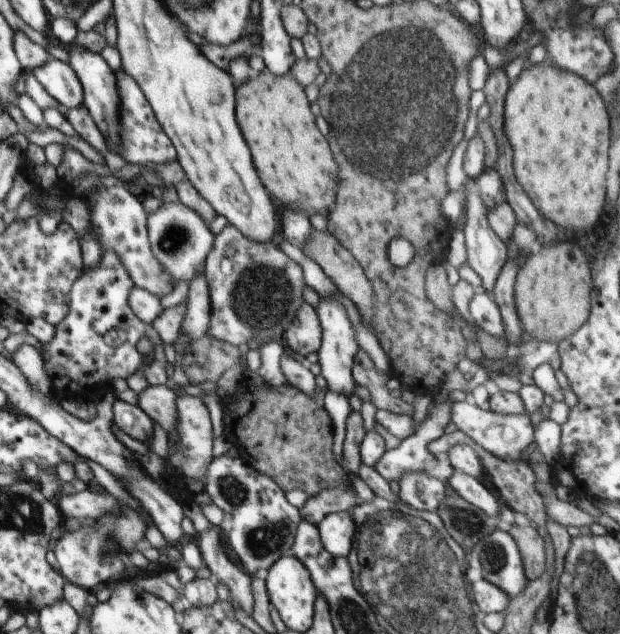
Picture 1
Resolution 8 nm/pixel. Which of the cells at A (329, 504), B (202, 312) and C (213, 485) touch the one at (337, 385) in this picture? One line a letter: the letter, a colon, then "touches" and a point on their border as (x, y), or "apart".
A: apart
B: apart
C: apart

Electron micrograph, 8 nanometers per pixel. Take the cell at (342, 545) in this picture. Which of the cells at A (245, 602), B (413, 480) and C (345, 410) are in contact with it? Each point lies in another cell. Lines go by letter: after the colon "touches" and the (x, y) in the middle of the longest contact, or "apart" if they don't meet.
A: apart
B: apart
C: apart

